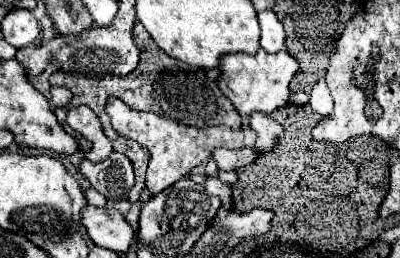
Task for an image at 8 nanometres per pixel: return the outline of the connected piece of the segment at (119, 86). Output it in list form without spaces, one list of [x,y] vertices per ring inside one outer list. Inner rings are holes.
[[[137,24],[135,26],[135,42],[141,50],[141,60],[139,60],[139,66],[133,70],[133,72],[127,74],[127,76],[107,76],[107,78],[99,78],[99,80],[93,80],[93,78],[77,78],[73,74],[63,74],[61,70],[59,72],[53,72],[49,78],[50,86],[65,86],[73,92],[73,100],[67,104],[67,108],[57,108],[55,114],[57,114],[57,120],[61,124],[65,124],[65,114],[71,106],[89,106],[101,120],[101,126],[103,126],[103,132],[105,136],[109,136],[109,140],[113,142],[113,148],[121,154],[125,154],[131,162],[133,162],[133,168],[135,168],[135,186],[133,186],[133,192],[129,192],[129,200],[131,202],[137,202],[139,200],[139,194],[141,190],[145,188],[145,172],[147,172],[147,162],[149,162],[149,154],[147,150],[137,144],[135,140],[129,140],[129,138],[123,138],[119,136],[115,130],[109,130],[109,120],[107,120],[107,114],[105,114],[105,104],[107,104],[107,98],[115,96],[119,100],[123,100],[129,108],[135,108],[135,110],[149,110],[149,112],[157,112],[161,116],[167,116],[167,118],[173,118],[181,124],[187,124],[187,126],[195,126],[195,128],[209,128],[209,126],[217,126],[217,124],[225,124],[233,130],[241,128],[241,116],[239,112],[235,110],[235,106],[229,102],[229,98],[221,92],[221,88],[207,80],[205,76],[205,70],[201,68],[193,68],[189,64],[183,64],[179,60],[173,60],[169,58],[155,42],[153,38],[149,36],[149,32]]]

